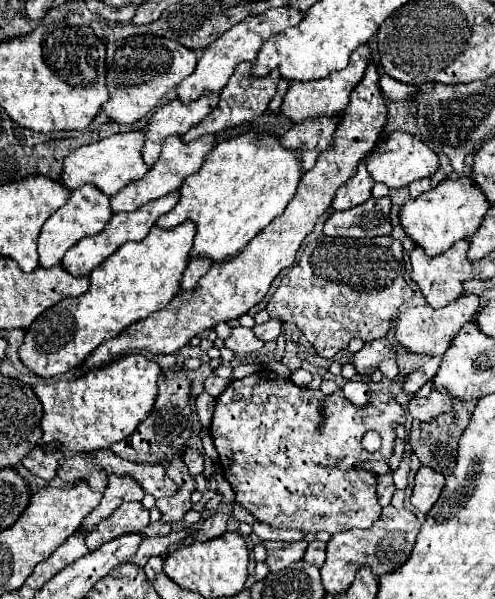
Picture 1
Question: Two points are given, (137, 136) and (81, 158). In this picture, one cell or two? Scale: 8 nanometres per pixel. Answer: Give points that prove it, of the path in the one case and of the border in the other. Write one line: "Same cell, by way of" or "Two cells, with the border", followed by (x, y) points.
Same cell, by way of (130, 149)

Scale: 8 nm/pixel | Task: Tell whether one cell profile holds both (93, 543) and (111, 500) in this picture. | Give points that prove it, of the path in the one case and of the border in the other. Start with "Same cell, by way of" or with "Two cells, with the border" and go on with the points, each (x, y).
Two cells, with the border (86, 534), (92, 533), (103, 519), (109, 517), (121, 505), (128, 502), (141, 502)

